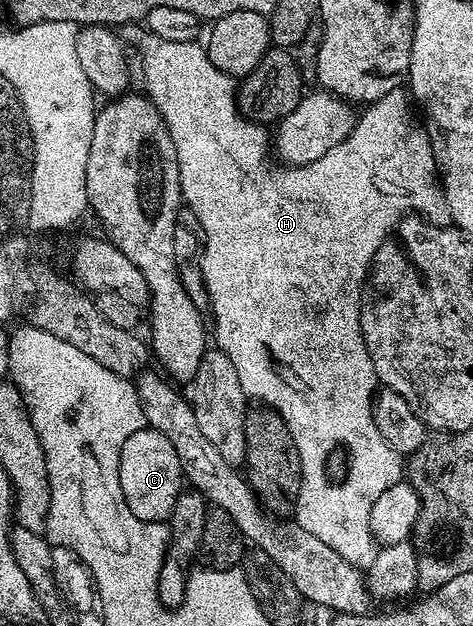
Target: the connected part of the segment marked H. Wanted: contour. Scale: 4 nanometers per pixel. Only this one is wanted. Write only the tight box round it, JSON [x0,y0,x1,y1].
[142,35,450,571]

